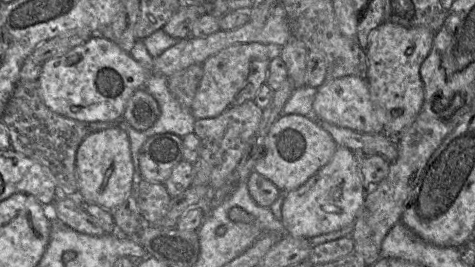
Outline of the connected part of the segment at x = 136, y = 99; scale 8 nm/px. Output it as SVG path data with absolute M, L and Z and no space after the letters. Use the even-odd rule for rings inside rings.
M145 88L137 89L129 98L122 120L138 131L152 127L161 111L156 99Z

